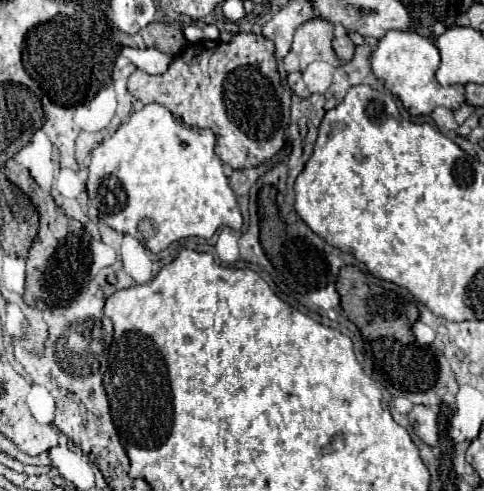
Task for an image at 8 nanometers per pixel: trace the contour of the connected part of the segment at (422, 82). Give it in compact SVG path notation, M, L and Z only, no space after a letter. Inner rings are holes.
M390 30L384 38L378 40L372 56L370 56L372 72L378 80L384 82L384 88L400 98L402 106L412 114L430 114L436 106L444 106L450 110L456 110L460 104L464 104L464 86L452 84L452 86L440 86L436 82L434 72L440 66L440 52L434 42L422 38L416 32L400 32Z

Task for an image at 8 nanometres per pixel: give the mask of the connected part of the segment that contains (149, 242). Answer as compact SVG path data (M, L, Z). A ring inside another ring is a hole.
M148 104L120 124L120 128L104 138L94 150L88 166L88 198L98 210L100 222L138 238L150 252L160 252L172 242L188 236L210 238L220 226L242 228L242 214L236 196L222 170L220 158L214 154L214 132L186 126L166 106Z

